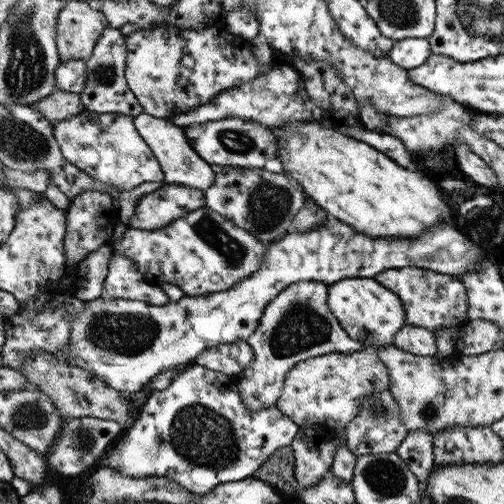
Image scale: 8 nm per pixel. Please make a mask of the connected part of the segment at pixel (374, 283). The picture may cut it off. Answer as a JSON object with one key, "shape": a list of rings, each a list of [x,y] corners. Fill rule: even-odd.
{"shape":[[[345,278],[330,286],[331,314],[352,339],[362,342],[367,350],[394,345],[395,335],[404,327],[402,300],[376,278]]]}

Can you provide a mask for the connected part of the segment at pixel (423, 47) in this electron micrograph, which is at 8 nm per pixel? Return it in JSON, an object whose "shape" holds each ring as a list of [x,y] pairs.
{"shape":[[[404,38],[395,41],[388,54],[392,62],[406,70],[422,66],[432,55],[430,41],[427,38]]]}

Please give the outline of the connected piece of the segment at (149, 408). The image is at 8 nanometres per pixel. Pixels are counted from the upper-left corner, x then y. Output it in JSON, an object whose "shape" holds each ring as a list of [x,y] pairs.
{"shape":[[[192,364],[185,368],[182,373],[174,373],[176,379],[172,380],[170,384],[164,388],[164,390],[152,390],[152,394],[148,396],[148,400],[144,406],[138,411],[133,426],[125,430],[122,437],[120,437],[116,444],[108,450],[105,456],[100,460],[99,466],[103,465],[111,467],[112,469],[119,471],[124,476],[130,476],[134,478],[142,477],[164,477],[172,481],[179,482],[184,486],[186,490],[192,491],[196,495],[208,494],[211,490],[218,488],[219,485],[223,485],[226,482],[243,481],[244,479],[254,476],[260,468],[262,468],[264,462],[268,460],[275,450],[283,449],[286,446],[291,446],[292,442],[299,435],[300,425],[288,418],[276,407],[268,407],[267,409],[260,409],[258,411],[252,411],[248,409],[248,406],[243,401],[242,391],[239,387],[238,375],[226,375],[219,371],[209,370],[207,367]]]}

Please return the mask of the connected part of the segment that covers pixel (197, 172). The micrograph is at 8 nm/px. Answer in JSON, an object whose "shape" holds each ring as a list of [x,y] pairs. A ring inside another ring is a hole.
{"shape":[[[138,113],[136,118],[134,118],[135,126],[139,129],[139,133],[143,135],[143,138],[147,141],[148,146],[154,151],[155,156],[159,159],[162,164],[163,173],[166,175],[164,177],[164,182],[172,184],[181,184],[184,186],[189,186],[195,189],[200,189],[205,191],[207,188],[212,186],[215,179],[215,172],[213,165],[208,164],[202,157],[192,148],[189,140],[186,138],[185,129],[183,127],[176,126],[171,120],[155,117],[148,113]]]}

